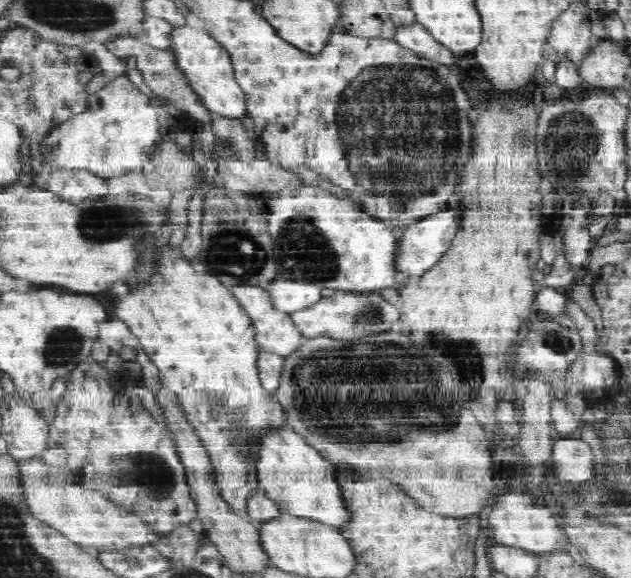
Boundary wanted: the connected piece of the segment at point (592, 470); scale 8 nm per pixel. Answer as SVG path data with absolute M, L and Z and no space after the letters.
M576 435L561 437L551 448L550 462L556 465L558 480L582 483L595 479L600 464L595 460L589 443Z

